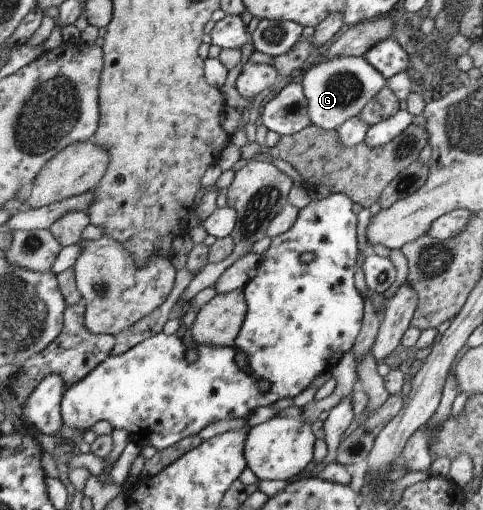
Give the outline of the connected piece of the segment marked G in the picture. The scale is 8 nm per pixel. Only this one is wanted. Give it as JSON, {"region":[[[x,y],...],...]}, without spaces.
{"region":[[[335,56],[306,69],[301,78],[309,124],[315,128],[337,130],[349,118],[357,117],[363,106],[383,90],[386,79],[361,56]]]}

